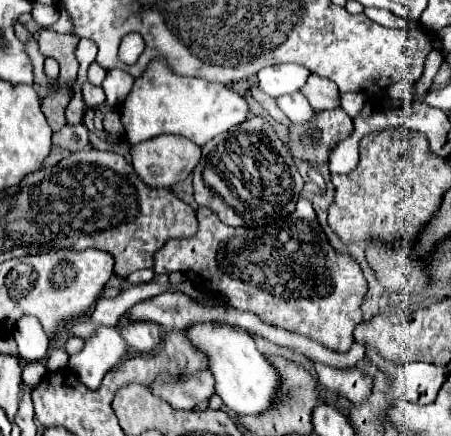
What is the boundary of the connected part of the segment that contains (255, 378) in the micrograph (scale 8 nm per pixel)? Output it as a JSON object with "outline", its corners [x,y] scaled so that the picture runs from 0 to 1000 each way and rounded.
{"outline":[[[432,741],[410,755],[415,778],[432,800],[455,810],[459,846],[477,865],[477,906],[525,952],[574,952],[592,943],[614,906],[619,860],[601,833],[570,805],[565,782],[548,759],[486,745],[486,741]]]}

